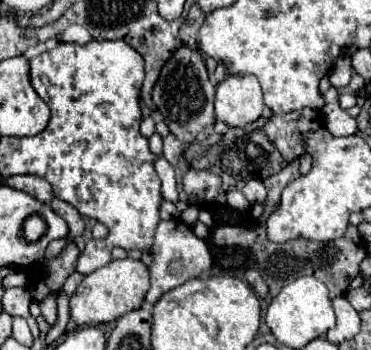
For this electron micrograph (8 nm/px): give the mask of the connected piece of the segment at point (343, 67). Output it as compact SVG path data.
M348 58L336 60L336 64L332 66L332 72L330 72L330 82L332 82L332 86L336 86L336 88L346 86L346 84L350 82L350 72L352 72L352 68L350 68Z

